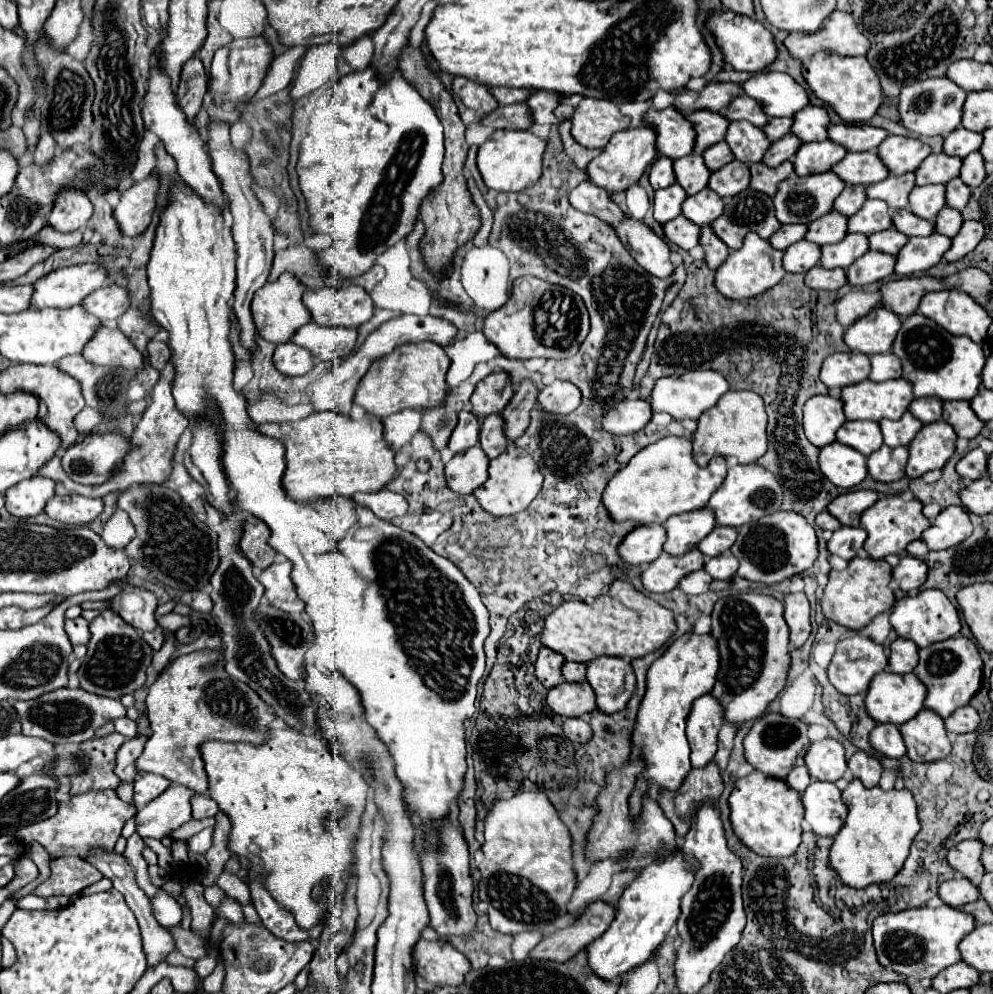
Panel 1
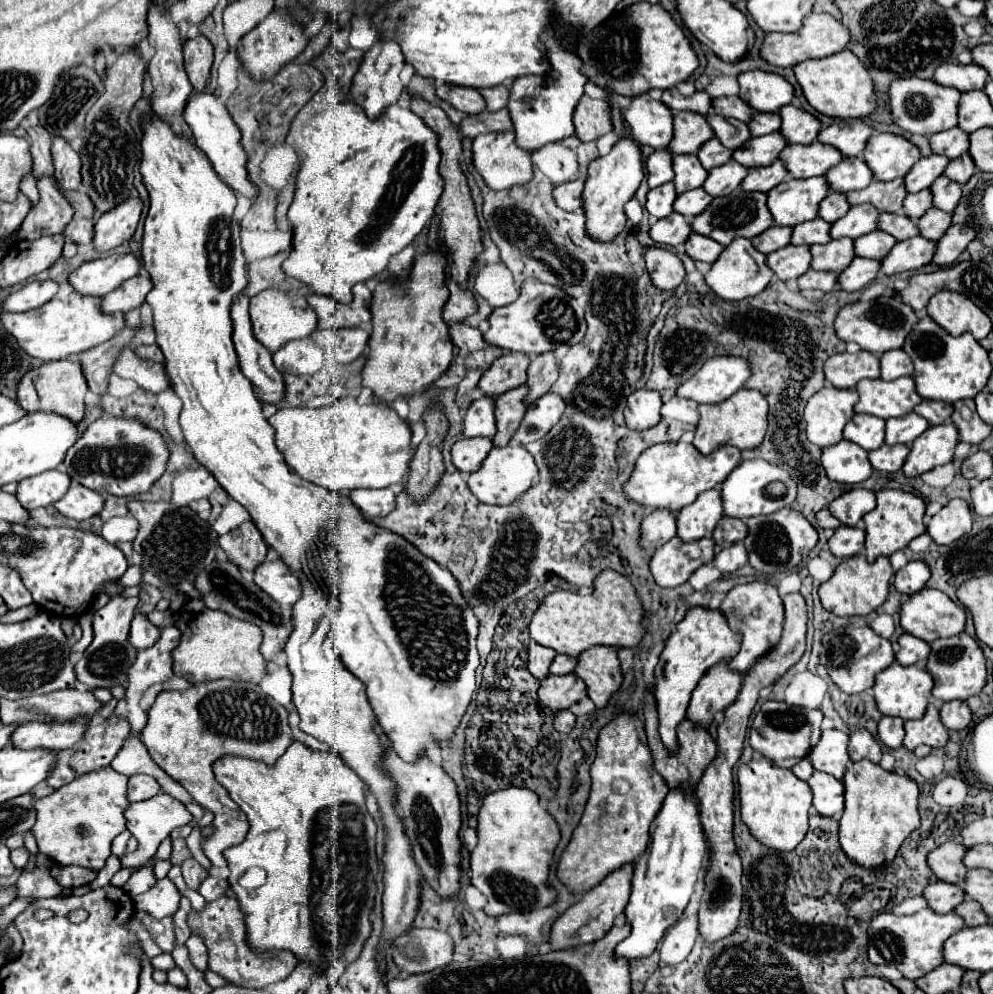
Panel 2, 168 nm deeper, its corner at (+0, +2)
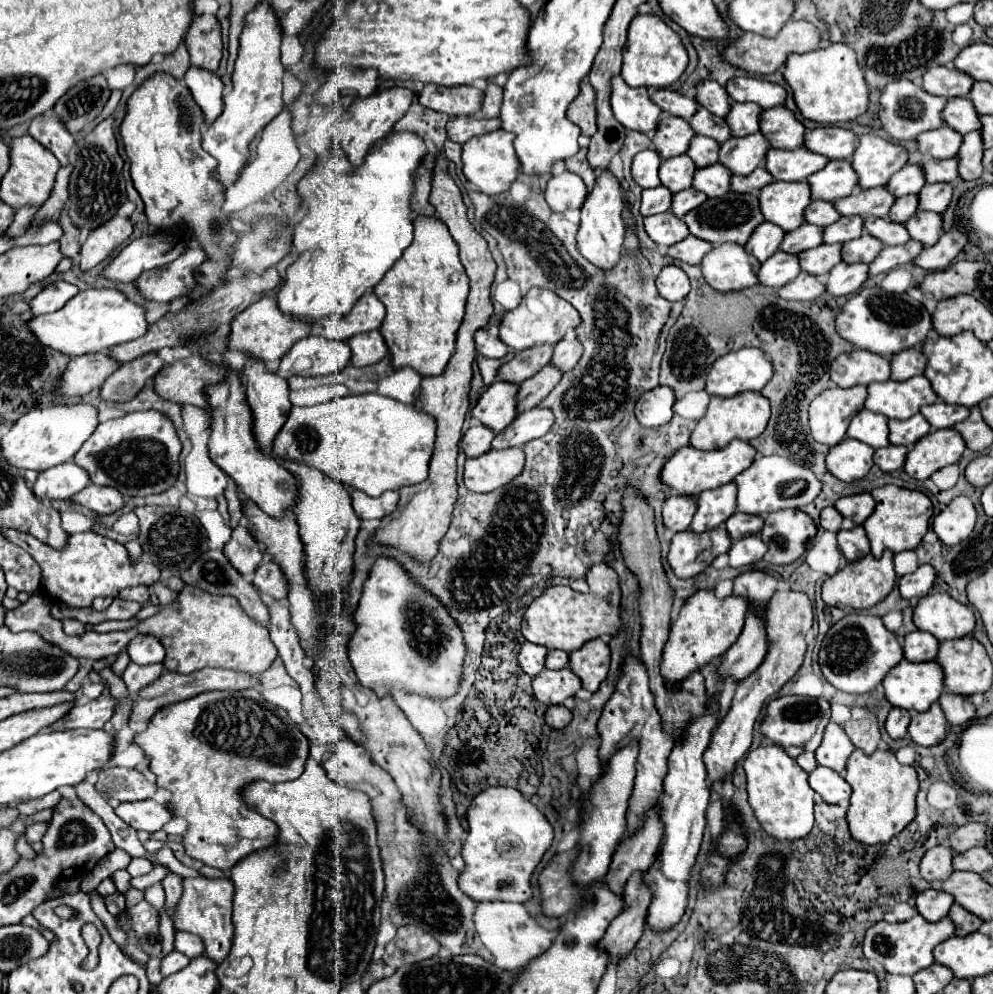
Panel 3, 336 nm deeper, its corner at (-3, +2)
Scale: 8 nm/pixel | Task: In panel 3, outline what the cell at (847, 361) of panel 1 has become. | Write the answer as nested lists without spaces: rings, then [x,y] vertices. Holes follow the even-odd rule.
[[[856,349],[834,359],[830,379],[844,389],[854,385],[868,385],[872,381],[888,381],[890,363],[880,355]]]

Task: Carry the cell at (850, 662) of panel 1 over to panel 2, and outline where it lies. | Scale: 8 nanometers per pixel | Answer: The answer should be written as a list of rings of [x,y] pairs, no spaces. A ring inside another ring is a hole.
[[[839,627],[823,635],[823,649],[819,655],[821,665],[827,667],[829,677],[845,693],[861,693],[875,683],[875,675],[887,669],[895,661],[895,653],[889,639],[877,635],[871,627]]]

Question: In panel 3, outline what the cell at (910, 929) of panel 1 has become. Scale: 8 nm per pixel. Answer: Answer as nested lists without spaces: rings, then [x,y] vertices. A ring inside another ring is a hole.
[[[914,915],[908,921],[898,921],[898,923],[888,923],[888,921],[878,921],[874,923],[864,937],[864,957],[878,961],[884,965],[884,969],[892,975],[914,975],[920,969],[926,969],[934,963],[934,947],[948,937],[956,933],[956,927],[952,925],[952,919],[944,917],[936,923],[926,921],[922,915]]]

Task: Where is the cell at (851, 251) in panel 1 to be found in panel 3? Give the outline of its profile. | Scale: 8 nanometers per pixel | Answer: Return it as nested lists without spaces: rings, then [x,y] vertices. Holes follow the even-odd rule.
[[[820,245],[808,251],[802,251],[800,255],[800,267],[806,273],[826,277],[832,267],[836,267],[842,261],[842,245]]]

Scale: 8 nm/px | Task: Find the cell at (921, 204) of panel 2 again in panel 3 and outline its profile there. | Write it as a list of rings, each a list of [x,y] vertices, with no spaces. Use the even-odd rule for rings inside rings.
[[[906,195],[906,197],[896,199],[896,203],[894,203],[892,211],[890,211],[890,219],[892,221],[898,221],[898,223],[904,223],[916,211],[918,211],[918,197],[916,195]]]

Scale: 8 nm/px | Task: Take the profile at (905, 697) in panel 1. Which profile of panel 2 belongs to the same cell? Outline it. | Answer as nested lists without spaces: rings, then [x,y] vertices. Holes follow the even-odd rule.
[[[893,663],[891,667],[887,667],[885,671],[881,671],[875,679],[875,701],[877,707],[883,715],[891,715],[891,717],[901,717],[901,719],[921,719],[921,715],[927,709],[929,697],[931,697],[931,689],[933,689],[933,677],[929,675],[929,671],[925,671],[923,665],[909,665],[903,667],[899,663]]]

